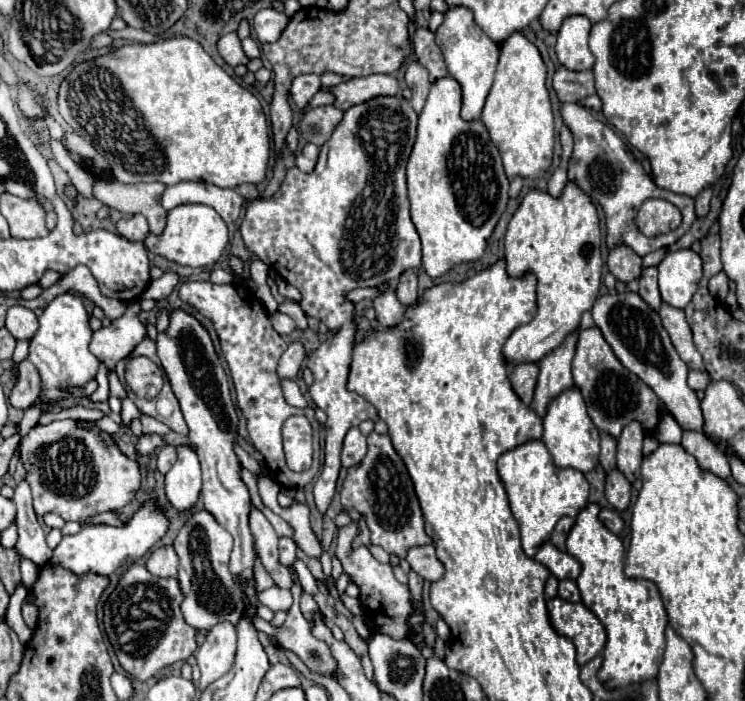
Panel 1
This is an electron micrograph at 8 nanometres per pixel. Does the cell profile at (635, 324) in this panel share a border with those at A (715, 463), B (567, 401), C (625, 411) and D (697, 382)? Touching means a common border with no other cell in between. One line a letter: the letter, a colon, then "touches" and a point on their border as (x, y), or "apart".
A: touches (694, 430)
B: apart
C: touches (624, 365)
D: touches (687, 383)

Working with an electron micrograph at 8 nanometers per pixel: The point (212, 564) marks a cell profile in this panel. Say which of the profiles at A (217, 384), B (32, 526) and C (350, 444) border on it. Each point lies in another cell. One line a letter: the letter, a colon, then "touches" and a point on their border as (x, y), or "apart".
A: touches (232, 547)
B: apart
C: apart

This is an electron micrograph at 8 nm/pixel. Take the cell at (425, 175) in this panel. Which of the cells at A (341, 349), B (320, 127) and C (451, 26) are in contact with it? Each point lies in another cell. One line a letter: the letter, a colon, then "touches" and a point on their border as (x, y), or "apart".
A: touches (407, 192)
B: apart
C: touches (461, 100)

